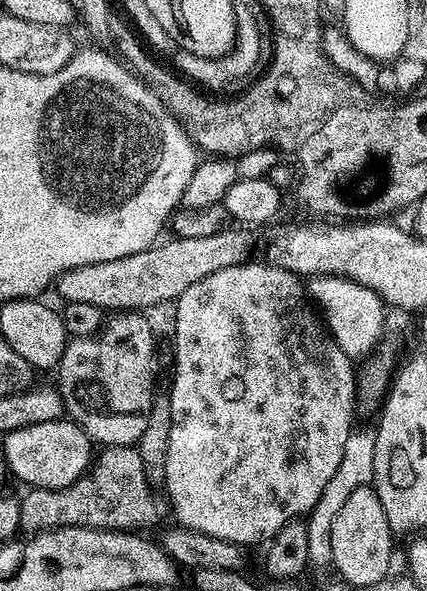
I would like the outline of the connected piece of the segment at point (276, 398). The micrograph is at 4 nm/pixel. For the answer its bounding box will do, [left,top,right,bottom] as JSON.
[162,260,357,548]

